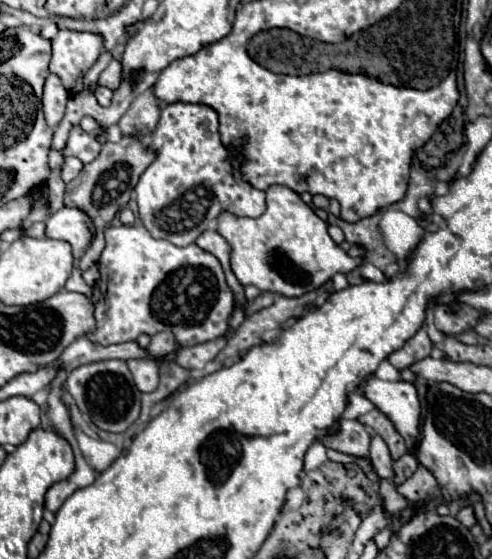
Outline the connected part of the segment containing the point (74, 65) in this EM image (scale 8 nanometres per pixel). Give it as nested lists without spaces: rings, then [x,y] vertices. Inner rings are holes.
[[[62,29],[52,39],[50,71],[60,75],[70,93],[80,93],[84,73],[94,65],[102,51],[102,35],[88,31]]]

